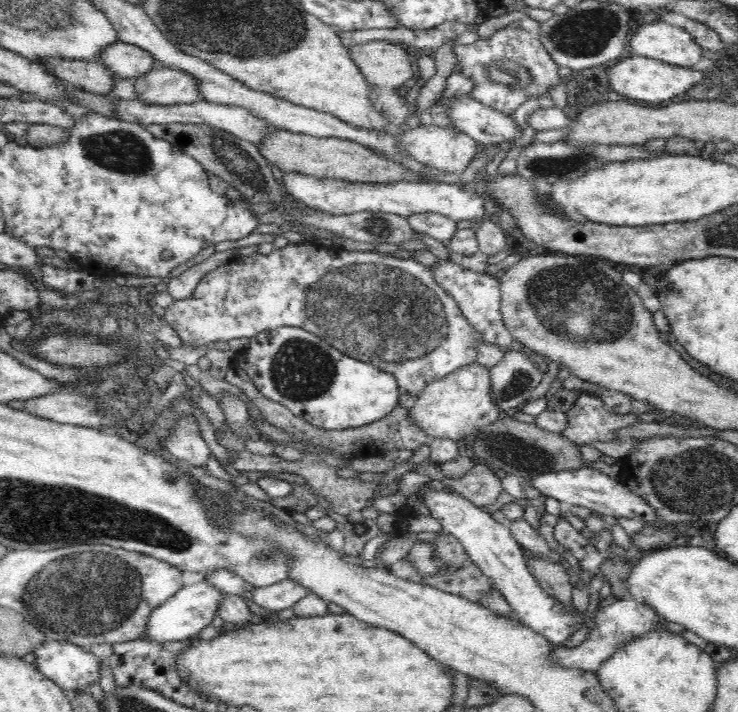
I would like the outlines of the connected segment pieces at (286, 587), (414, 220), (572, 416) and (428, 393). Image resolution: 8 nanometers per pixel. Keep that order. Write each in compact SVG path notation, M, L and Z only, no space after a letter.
M284 579L270 586L256 587L248 597L254 604L266 610L280 611L293 608L296 601L310 593L311 590L301 584Z
M424 212L407 216L410 226L417 232L427 234L440 242L450 240L458 230L454 219L436 212Z
M584 392L578 395L576 404L566 412L568 426L559 433L568 440L585 445L592 441L614 441L614 432L636 421L636 414L620 415L608 412L600 398Z
M476 361L457 368L440 380L431 382L416 398L416 402L409 410L408 416L412 417L412 421L434 439L449 438L457 441L468 438L471 435L473 436L478 429L492 424L502 416L501 409L494 403L494 399L490 395L490 390L492 390L492 377L490 377L489 368L483 367L482 364Z

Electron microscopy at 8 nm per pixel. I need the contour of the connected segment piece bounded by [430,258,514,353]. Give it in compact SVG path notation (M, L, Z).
M438 258L436 266L430 270L433 272L436 283L442 285L442 288L446 289L456 299L462 314L468 319L472 327L482 335L483 340L498 344L504 353L508 352L510 344L514 342L514 337L502 321L502 313L500 312L501 281L491 278L488 273L472 272L472 270L464 269L454 262L442 261L442 258Z

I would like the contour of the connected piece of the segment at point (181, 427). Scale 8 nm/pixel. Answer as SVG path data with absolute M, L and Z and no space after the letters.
M182 412L180 420L172 428L166 447L184 465L205 466L211 451L200 433L196 418Z

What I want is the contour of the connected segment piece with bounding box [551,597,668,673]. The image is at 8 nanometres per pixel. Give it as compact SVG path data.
M632 597L628 599L614 599L612 603L604 605L601 610L597 611L596 626L590 632L590 636L576 648L567 648L557 646L552 650L553 664L558 667L581 669L582 671L597 672L600 664L604 659L610 657L614 652L620 650L620 646L642 638L644 634L652 630L665 630L668 621L660 619L652 607L646 607L642 603L636 603Z

